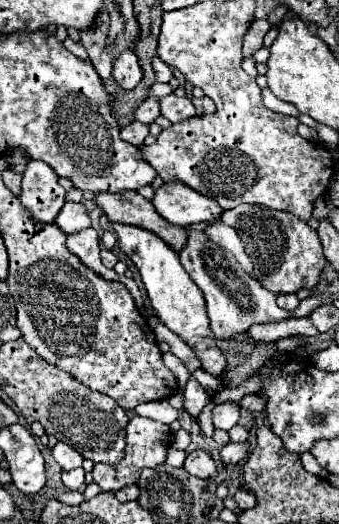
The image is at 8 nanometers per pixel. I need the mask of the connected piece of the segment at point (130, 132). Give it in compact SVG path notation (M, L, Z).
M133 121L133 123L129 123L127 127L121 129L121 137L127 143L135 145L135 147L141 147L147 135L149 135L149 125L147 123L139 123L139 121Z

